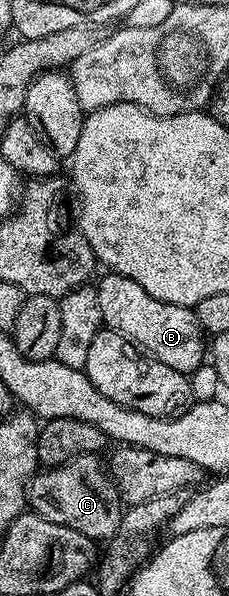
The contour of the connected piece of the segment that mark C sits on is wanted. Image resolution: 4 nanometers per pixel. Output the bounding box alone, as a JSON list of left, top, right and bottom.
[27,454,125,540]

